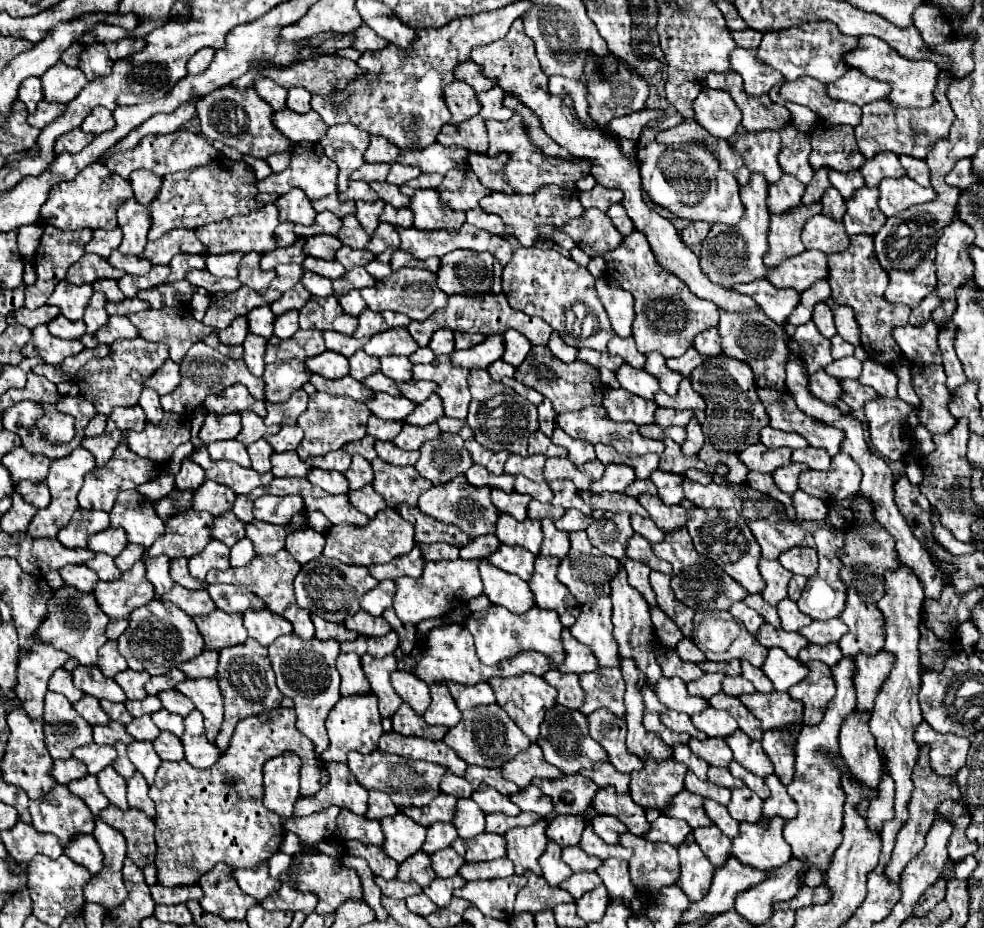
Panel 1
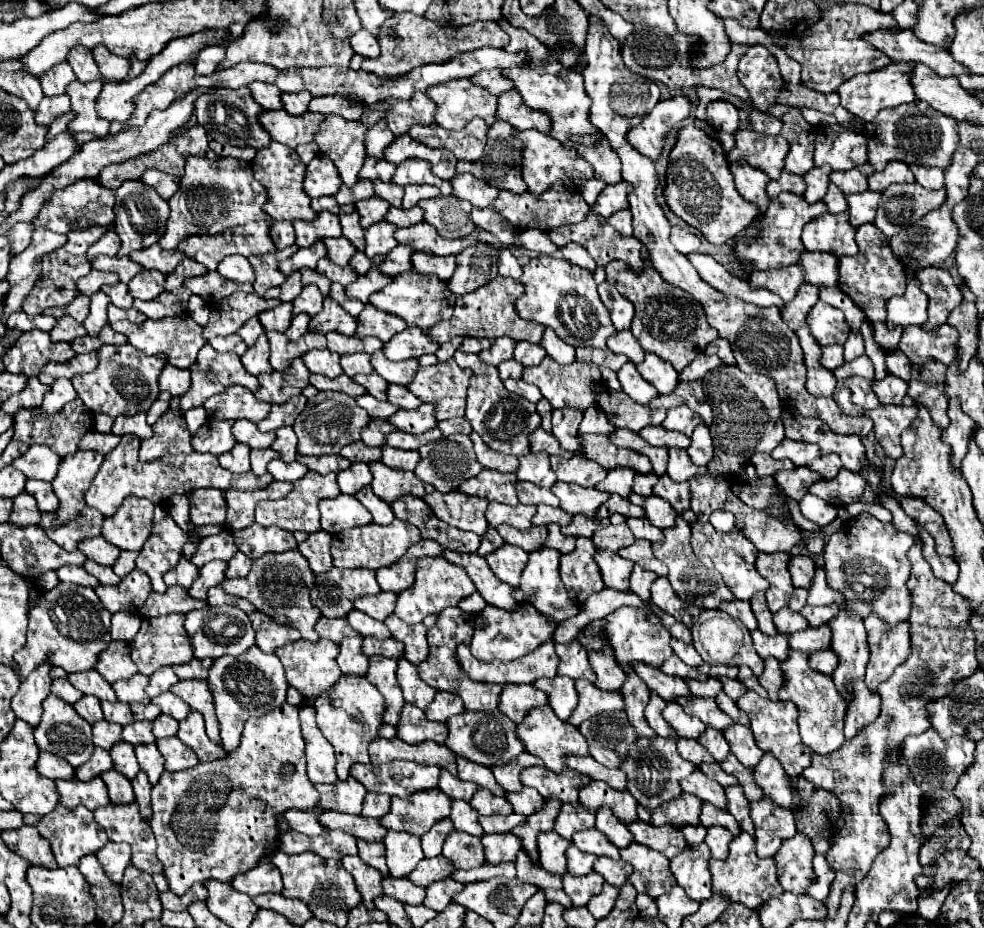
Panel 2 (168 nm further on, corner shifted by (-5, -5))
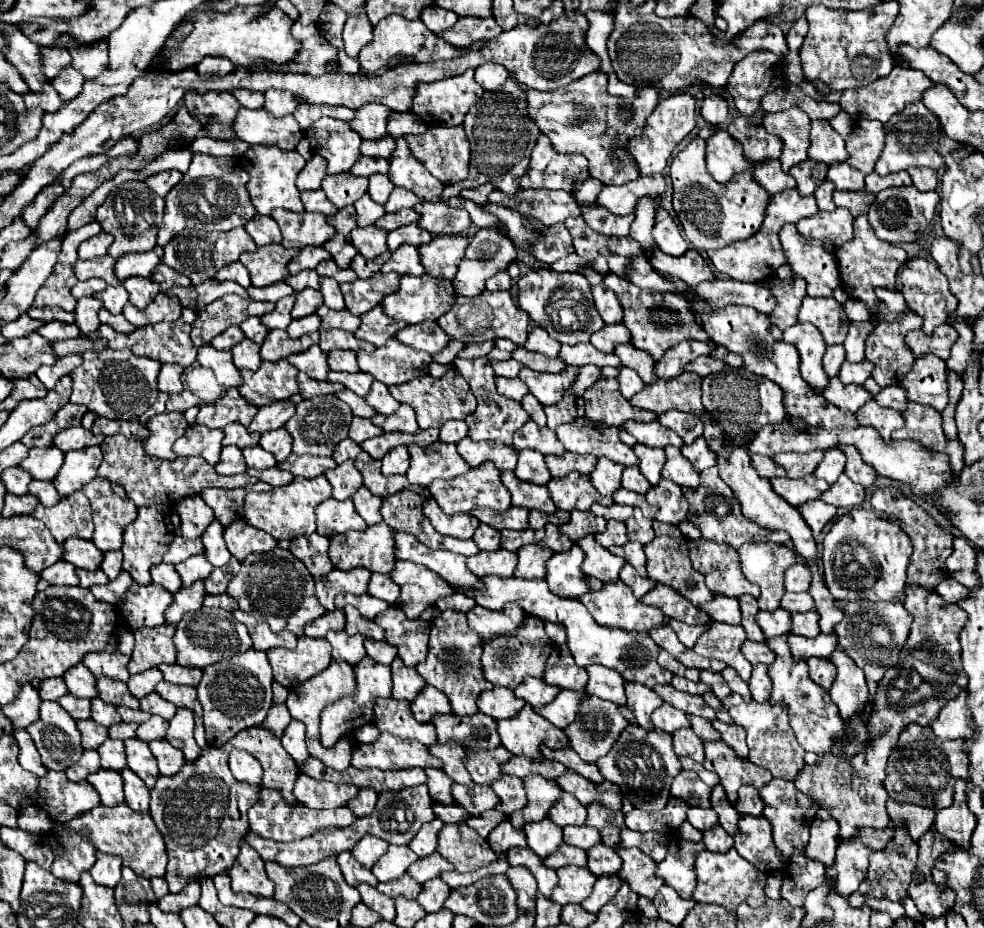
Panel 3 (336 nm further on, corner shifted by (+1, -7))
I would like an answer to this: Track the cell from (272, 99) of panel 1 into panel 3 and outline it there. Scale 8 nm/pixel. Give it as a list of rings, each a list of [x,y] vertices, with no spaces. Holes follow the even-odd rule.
[[[233,89],[231,93],[247,109],[261,109],[263,107],[263,93],[255,93],[255,91],[247,91],[247,89]]]

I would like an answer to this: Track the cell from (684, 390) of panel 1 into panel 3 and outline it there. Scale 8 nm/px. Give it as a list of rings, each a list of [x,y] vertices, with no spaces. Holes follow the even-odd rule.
[[[681,373],[679,377],[657,381],[653,385],[645,385],[643,391],[639,391],[635,397],[629,399],[631,405],[639,409],[653,411],[657,415],[677,409],[685,413],[703,413],[701,405],[701,377],[697,373]]]

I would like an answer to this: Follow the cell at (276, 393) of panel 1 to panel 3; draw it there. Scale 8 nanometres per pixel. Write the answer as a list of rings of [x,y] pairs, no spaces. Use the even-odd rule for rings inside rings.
[[[287,359],[275,361],[275,363],[263,361],[257,371],[241,369],[239,373],[243,377],[239,395],[249,405],[255,405],[255,407],[263,407],[273,401],[287,399],[299,391],[297,379],[295,379],[297,369],[289,365]]]

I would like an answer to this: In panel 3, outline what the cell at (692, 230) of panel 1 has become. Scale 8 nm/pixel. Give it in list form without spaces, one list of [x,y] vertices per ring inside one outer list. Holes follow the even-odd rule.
[[[657,207],[657,213],[655,213],[653,239],[657,247],[667,255],[683,255],[689,249],[685,237],[681,235],[681,227],[671,217],[671,213],[663,207]]]

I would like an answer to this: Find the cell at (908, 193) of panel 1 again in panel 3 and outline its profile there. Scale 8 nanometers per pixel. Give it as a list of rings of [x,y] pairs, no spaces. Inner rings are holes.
[[[913,185],[911,187],[891,187],[881,191],[871,209],[869,209],[869,221],[877,233],[879,239],[891,243],[891,245],[901,245],[901,243],[913,243],[919,241],[929,227],[929,223],[935,217],[935,209],[939,203],[939,195],[935,191],[921,193]]]

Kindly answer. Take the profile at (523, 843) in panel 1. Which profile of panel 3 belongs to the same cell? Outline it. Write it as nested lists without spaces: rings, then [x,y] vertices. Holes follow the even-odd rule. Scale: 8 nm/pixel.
[[[535,773],[527,775],[523,783],[525,783],[525,793],[527,793],[527,805],[509,815],[509,821],[517,829],[523,829],[527,821],[541,821],[547,815],[547,809],[551,809],[551,805],[561,795],[561,789],[555,781],[547,781],[545,777],[539,777]]]

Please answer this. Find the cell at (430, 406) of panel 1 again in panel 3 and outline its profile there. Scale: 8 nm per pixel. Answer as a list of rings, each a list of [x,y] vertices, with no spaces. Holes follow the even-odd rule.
[[[401,405],[395,413],[391,415],[375,415],[371,421],[381,427],[383,431],[405,431],[405,433],[415,433],[419,429],[415,421],[415,411],[411,405]]]

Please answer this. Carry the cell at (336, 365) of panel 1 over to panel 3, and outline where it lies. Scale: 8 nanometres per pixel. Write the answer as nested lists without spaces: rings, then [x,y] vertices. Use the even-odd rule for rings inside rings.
[[[311,345],[307,351],[301,351],[301,353],[295,353],[291,357],[287,357],[287,361],[307,373],[311,379],[315,381],[323,381],[329,373],[329,367],[327,367],[327,355],[319,349],[319,345]]]

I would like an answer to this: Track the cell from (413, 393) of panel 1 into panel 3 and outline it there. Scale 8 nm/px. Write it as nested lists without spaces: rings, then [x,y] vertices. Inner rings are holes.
[[[373,381],[371,391],[365,397],[367,405],[371,405],[377,413],[381,415],[391,415],[395,413],[395,409],[399,409],[399,401],[395,401],[389,393],[387,393],[387,385],[379,385],[379,381]]]

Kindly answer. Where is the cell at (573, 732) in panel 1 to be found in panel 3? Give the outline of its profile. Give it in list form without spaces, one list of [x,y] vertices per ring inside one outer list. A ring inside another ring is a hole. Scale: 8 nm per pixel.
[[[525,705],[511,719],[497,719],[497,733],[501,745],[513,755],[541,757],[539,745],[549,745],[551,749],[567,747],[567,737],[563,737],[563,731],[539,717],[529,705]]]

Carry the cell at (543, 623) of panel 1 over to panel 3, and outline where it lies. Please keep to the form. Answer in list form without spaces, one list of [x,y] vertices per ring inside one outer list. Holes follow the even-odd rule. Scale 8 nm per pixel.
[[[475,605],[471,611],[467,611],[467,621],[471,629],[475,629],[481,637],[481,641],[487,641],[495,635],[513,633],[523,623],[523,609],[519,605],[505,605],[501,611],[489,611],[479,605]]]

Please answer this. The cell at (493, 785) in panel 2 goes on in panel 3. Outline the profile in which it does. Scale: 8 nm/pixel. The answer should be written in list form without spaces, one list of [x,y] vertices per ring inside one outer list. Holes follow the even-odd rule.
[[[447,741],[447,743],[433,743],[427,747],[431,755],[439,757],[443,761],[443,771],[461,785],[473,785],[471,775],[467,769],[463,769],[463,749],[457,741]]]

